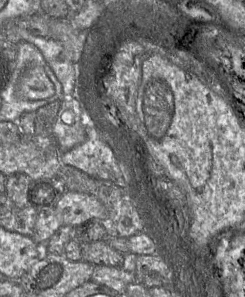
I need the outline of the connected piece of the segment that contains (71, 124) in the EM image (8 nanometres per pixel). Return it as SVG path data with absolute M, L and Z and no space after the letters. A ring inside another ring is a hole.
M74 97L63 100L52 128L52 136L59 150L67 152L86 140L86 130L82 121L83 105Z

